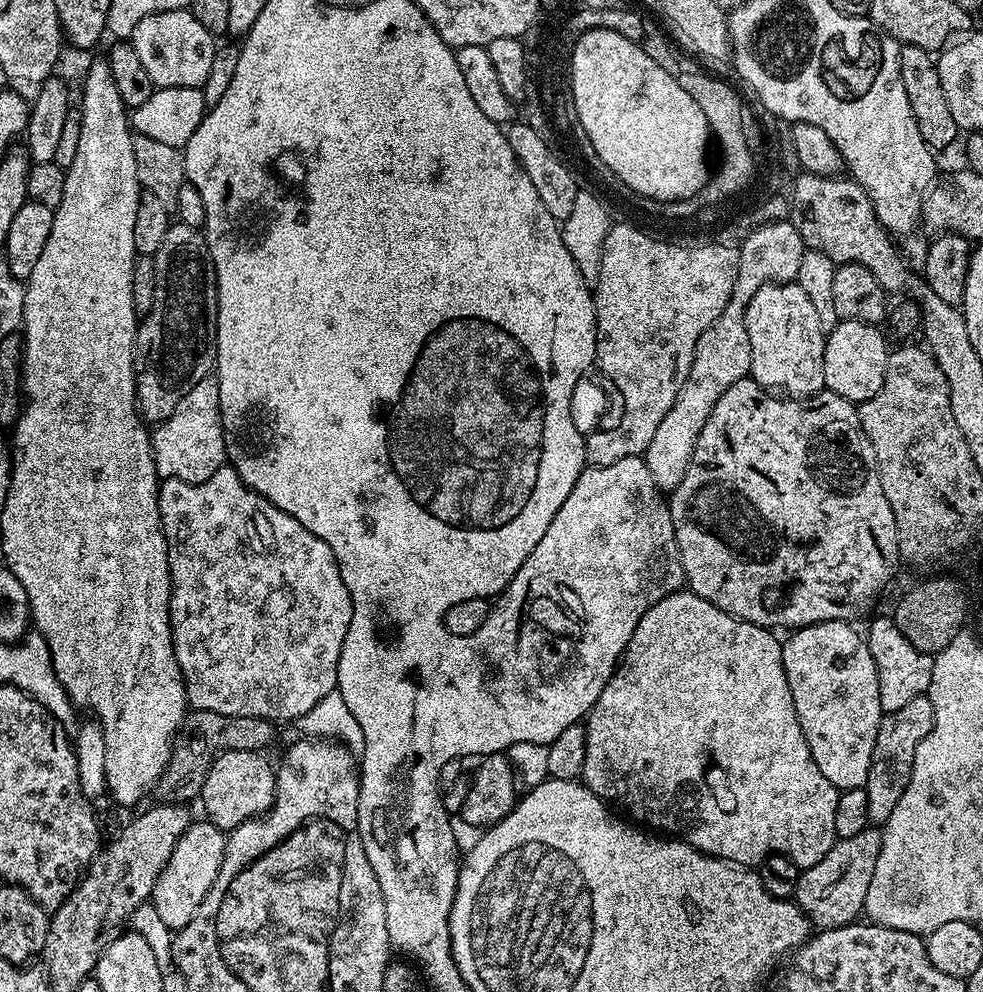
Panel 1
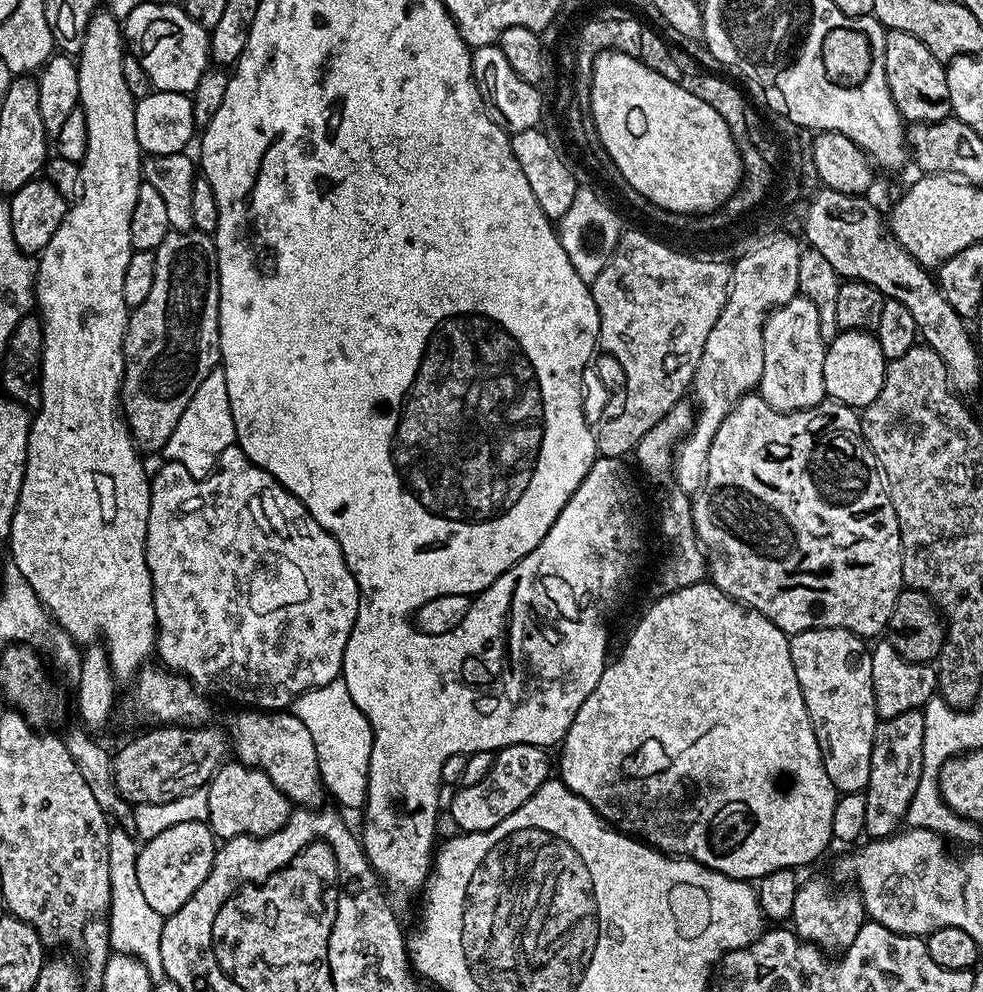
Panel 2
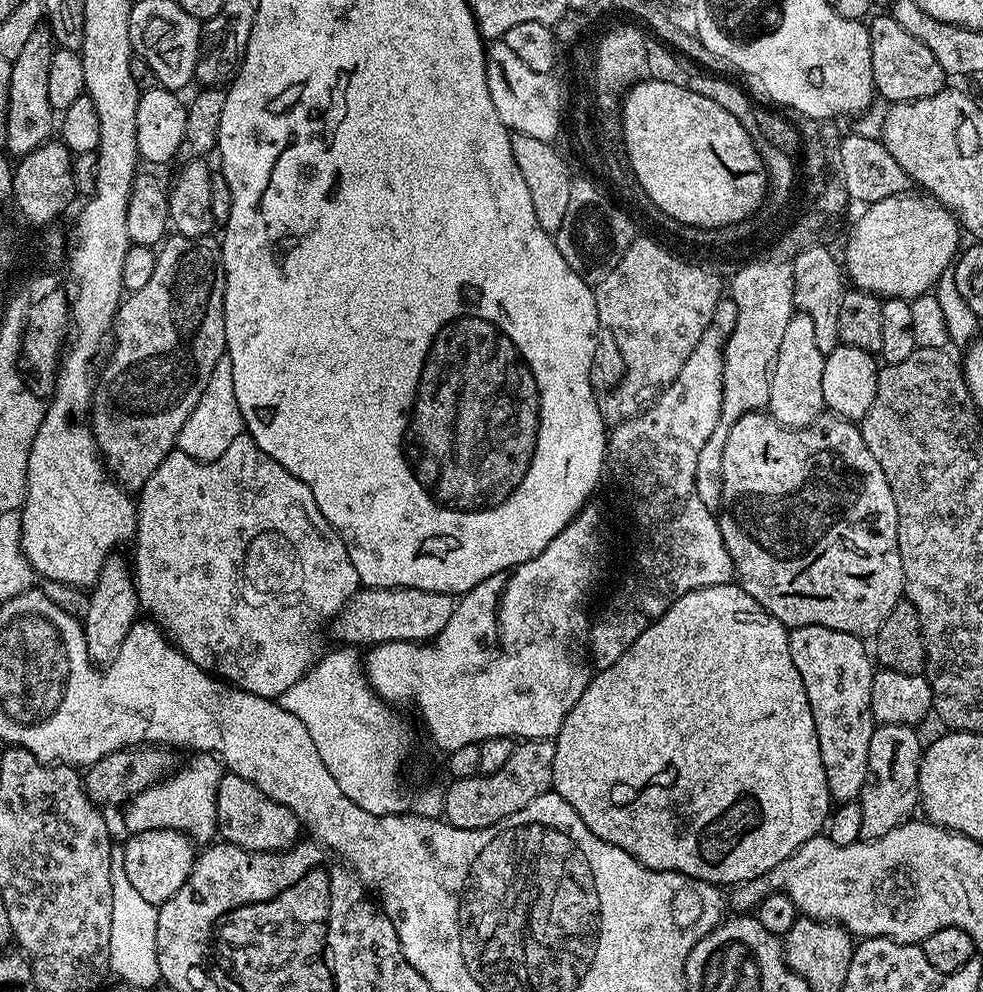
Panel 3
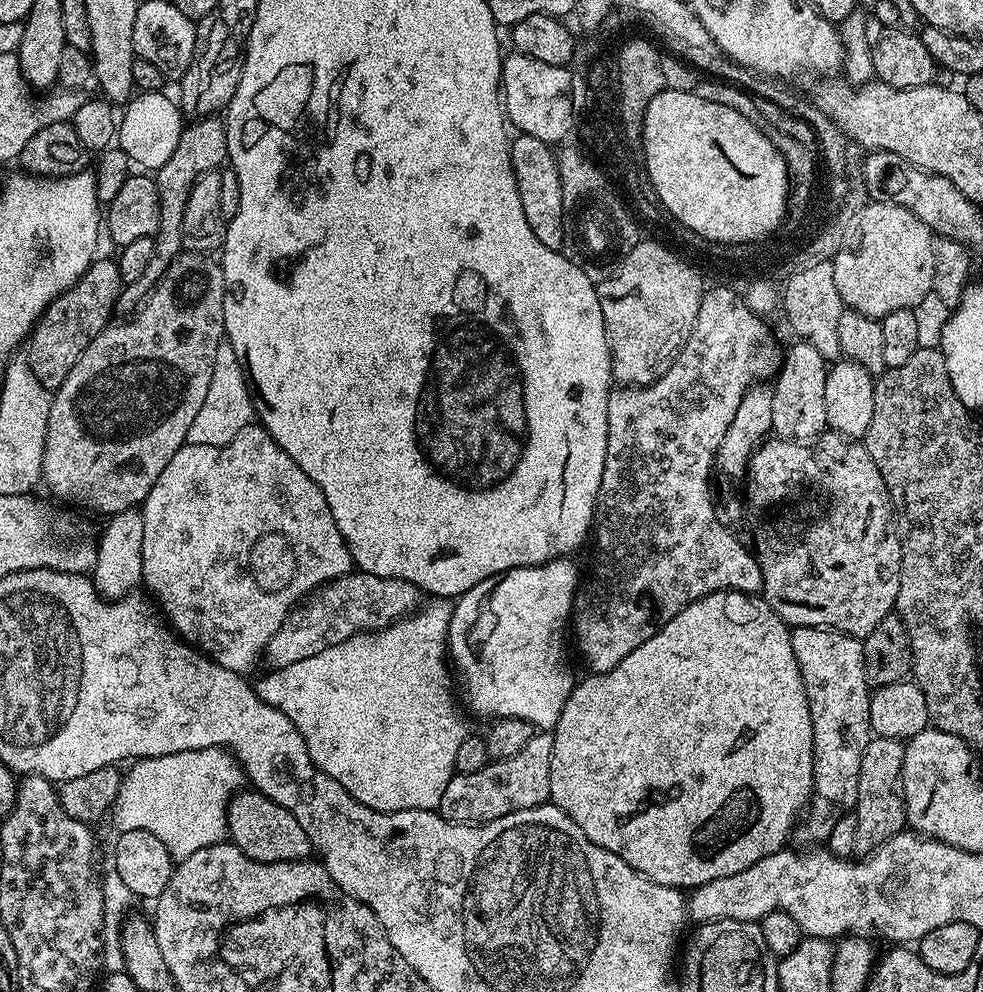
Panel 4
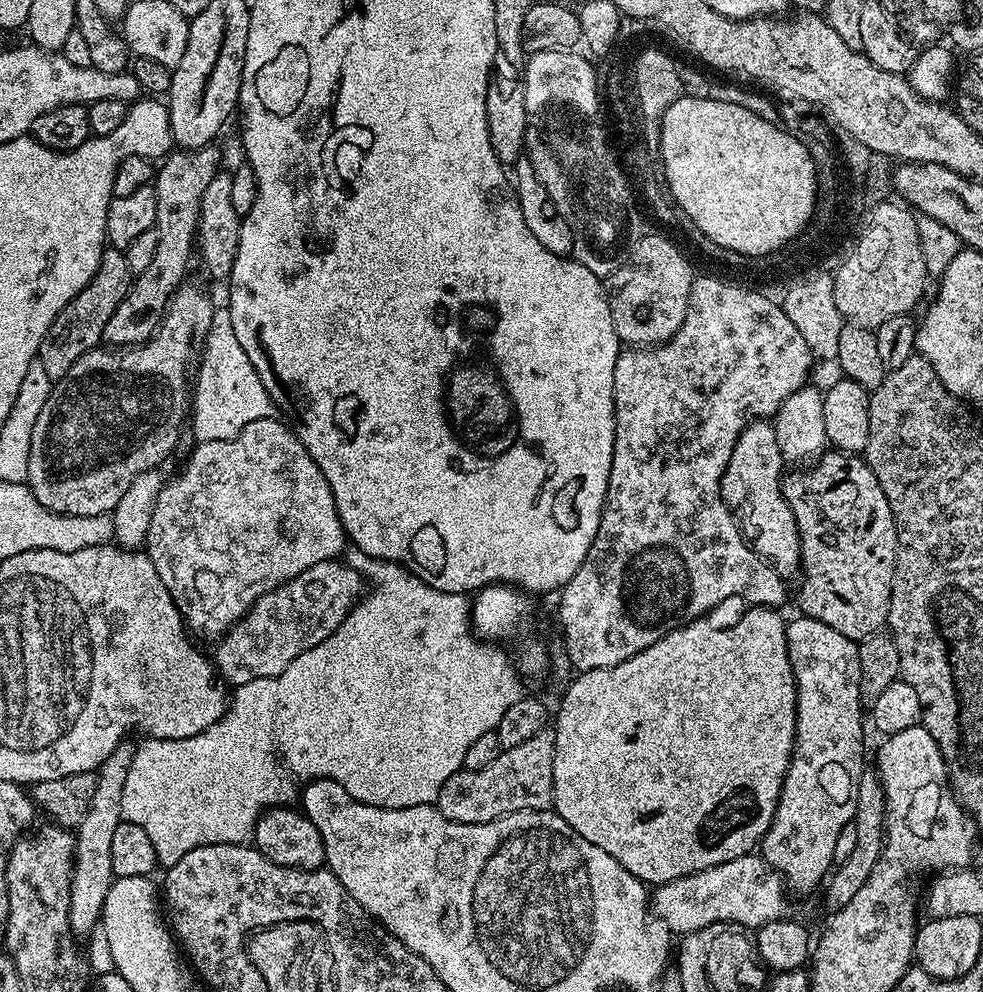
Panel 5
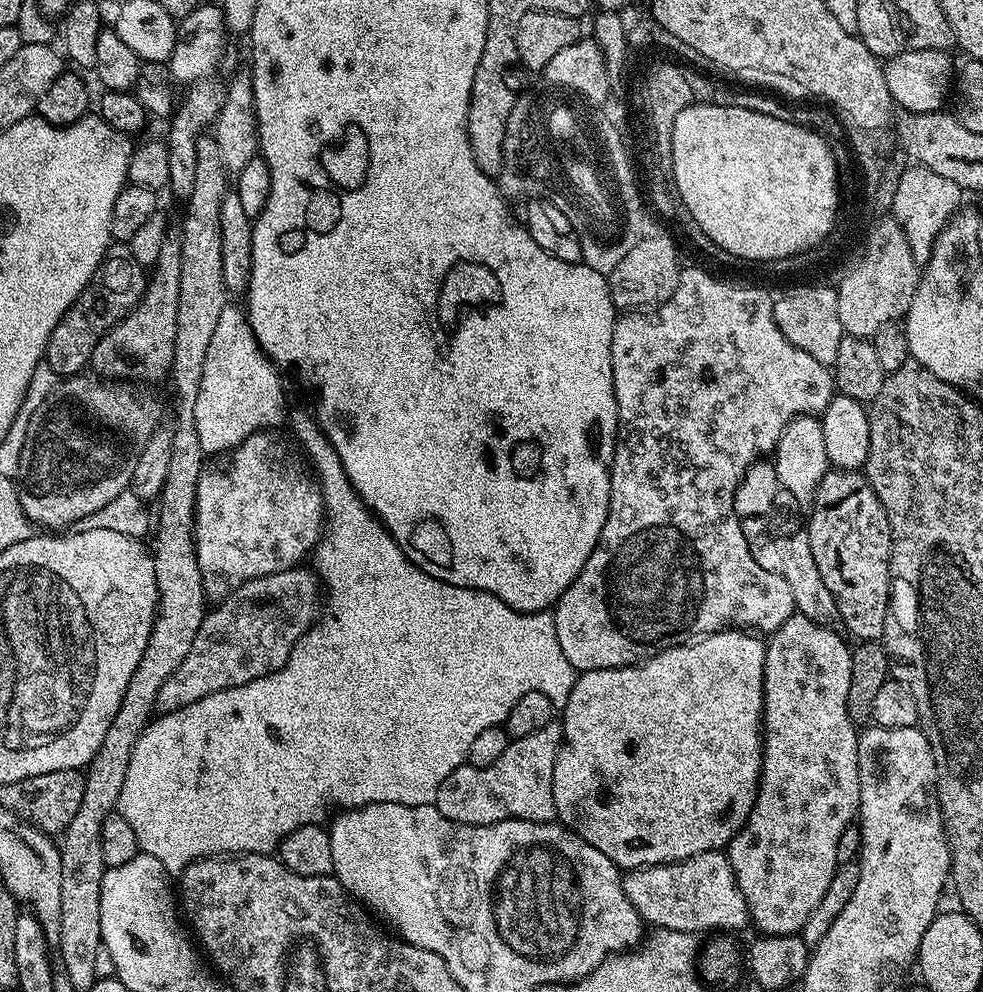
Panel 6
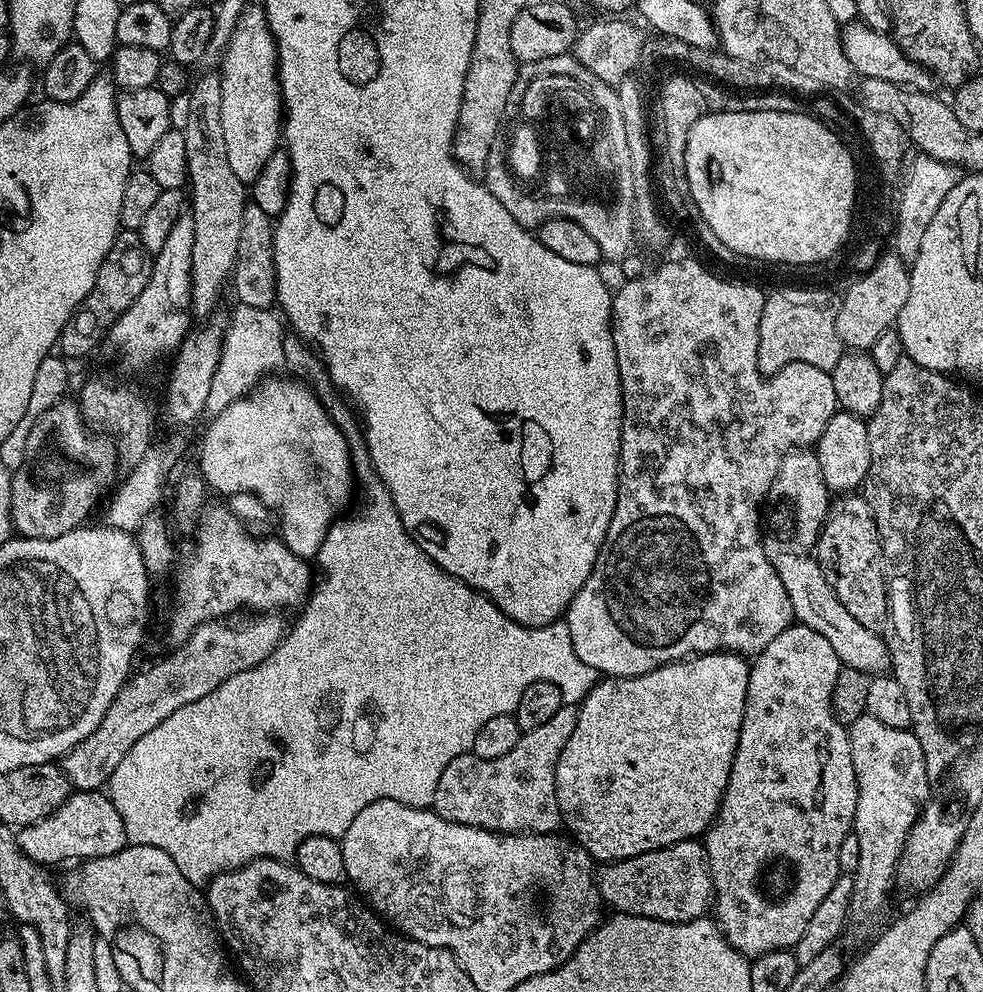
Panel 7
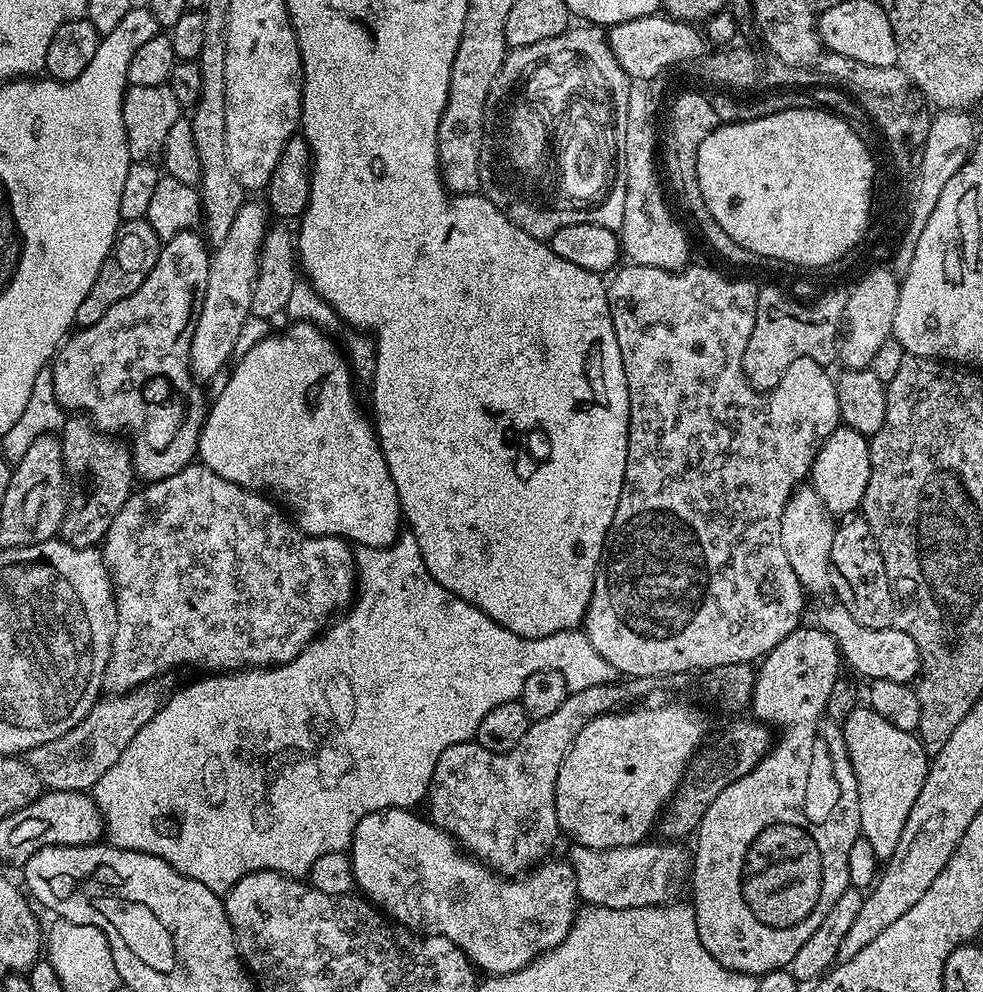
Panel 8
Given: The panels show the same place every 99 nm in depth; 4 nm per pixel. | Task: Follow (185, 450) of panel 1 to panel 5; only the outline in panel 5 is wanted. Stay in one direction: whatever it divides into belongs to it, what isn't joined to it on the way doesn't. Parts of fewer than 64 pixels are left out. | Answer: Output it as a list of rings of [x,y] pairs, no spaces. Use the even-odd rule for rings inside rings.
[[[220,306],[213,311],[210,330],[202,341],[203,347],[204,357],[200,360],[200,373],[197,376],[195,373],[194,376],[190,408],[196,412],[212,412],[211,439],[234,438],[240,433],[242,426],[250,426],[250,422],[258,422],[273,415],[273,397],[262,386],[258,370],[250,366],[250,358],[246,358],[246,350],[242,350],[242,345],[238,342],[228,307]]]

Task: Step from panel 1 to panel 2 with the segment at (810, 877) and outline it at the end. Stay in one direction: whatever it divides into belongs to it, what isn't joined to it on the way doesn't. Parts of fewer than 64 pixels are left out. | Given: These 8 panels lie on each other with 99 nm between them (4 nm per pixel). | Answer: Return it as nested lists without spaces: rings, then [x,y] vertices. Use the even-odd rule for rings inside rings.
[[[808,880],[799,885],[794,897],[790,927],[801,940],[815,944],[828,954],[839,954],[858,938],[858,930],[866,923],[864,903],[855,887],[835,888],[824,880]]]

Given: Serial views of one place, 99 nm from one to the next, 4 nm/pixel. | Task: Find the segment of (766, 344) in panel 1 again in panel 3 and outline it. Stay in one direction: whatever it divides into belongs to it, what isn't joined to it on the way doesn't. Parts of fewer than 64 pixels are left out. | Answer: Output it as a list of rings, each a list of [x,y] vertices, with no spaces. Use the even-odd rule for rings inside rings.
[[[794,314],[782,333],[782,342],[778,342],[778,354],[772,367],[772,381],[770,382],[770,398],[767,411],[772,419],[783,424],[785,428],[804,428],[815,422],[825,411],[822,398],[822,370],[826,353],[818,350],[818,338],[814,338],[814,322],[810,318]]]

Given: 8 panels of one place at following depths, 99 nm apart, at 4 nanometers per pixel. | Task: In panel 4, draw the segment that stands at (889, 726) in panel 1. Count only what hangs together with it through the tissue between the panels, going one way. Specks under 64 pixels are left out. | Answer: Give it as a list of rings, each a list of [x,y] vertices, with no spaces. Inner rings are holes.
[[[873,735],[862,754],[862,770],[858,770],[858,798],[854,809],[858,822],[856,824],[854,853],[857,857],[869,856],[878,846],[882,846],[891,836],[897,836],[906,828],[906,810],[904,809],[904,791],[902,790],[902,762],[904,761],[904,744],[894,738],[882,738]]]

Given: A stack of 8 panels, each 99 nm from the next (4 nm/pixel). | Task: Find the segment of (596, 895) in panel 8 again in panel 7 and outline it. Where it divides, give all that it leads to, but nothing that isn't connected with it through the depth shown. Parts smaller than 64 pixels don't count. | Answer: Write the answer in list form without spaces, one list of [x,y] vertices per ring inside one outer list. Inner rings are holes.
[[[699,839],[683,840],[669,848],[638,854],[629,860],[614,860],[599,869],[600,898],[617,913],[645,916],[662,922],[690,922],[708,916],[714,904],[708,856]]]

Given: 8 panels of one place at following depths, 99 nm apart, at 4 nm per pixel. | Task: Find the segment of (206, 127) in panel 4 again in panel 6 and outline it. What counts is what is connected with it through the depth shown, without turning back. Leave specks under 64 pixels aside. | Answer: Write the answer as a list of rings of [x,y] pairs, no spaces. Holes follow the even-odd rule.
[[[169,234],[162,242],[158,262],[151,265],[144,296],[94,346],[90,368],[95,375],[121,382],[152,382],[169,375],[174,362],[174,334],[178,322],[178,290],[182,282],[182,250],[179,239]]]

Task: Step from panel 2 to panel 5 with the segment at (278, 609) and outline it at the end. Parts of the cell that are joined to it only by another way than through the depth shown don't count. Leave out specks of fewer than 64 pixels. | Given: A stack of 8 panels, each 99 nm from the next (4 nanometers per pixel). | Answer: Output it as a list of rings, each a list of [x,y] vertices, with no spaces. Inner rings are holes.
[[[267,416],[258,422],[250,422],[250,426],[242,426],[242,430],[234,438],[225,440],[205,438],[201,444],[199,441],[192,451],[187,453],[185,460],[188,461],[185,462],[184,469],[173,480],[169,479],[158,494],[158,502],[154,506],[154,518],[150,518],[146,551],[150,562],[154,562],[154,570],[158,570],[158,578],[162,578],[162,586],[170,590],[176,607],[180,609],[189,633],[197,632],[200,636],[213,636],[213,638],[223,636],[252,609],[254,602],[258,602],[262,594],[290,582],[295,576],[302,574],[302,570],[310,570],[310,566],[318,566],[318,562],[337,559],[341,555],[339,552],[345,551],[344,527],[334,506],[334,494],[330,490],[330,482],[326,482],[322,470],[318,470],[314,458],[310,458],[306,446],[302,446],[295,431],[276,419]]]

